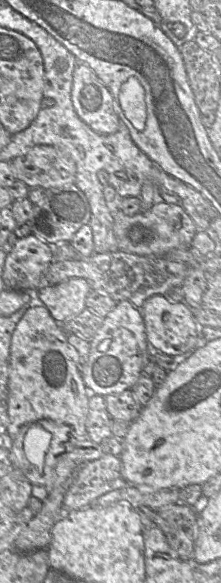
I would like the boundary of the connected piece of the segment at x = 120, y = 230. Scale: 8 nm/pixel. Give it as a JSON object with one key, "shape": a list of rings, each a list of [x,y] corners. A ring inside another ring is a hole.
{"shape":[[[155,203],[147,211],[127,215],[114,211],[114,234],[119,251],[141,256],[164,256],[169,250],[185,247],[193,240],[198,228],[180,204]]]}

